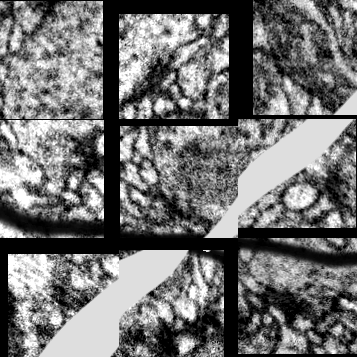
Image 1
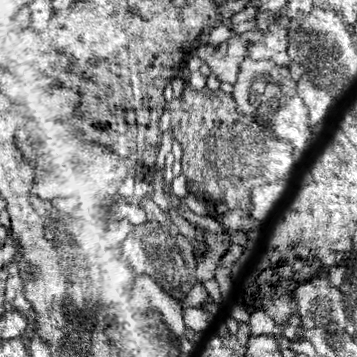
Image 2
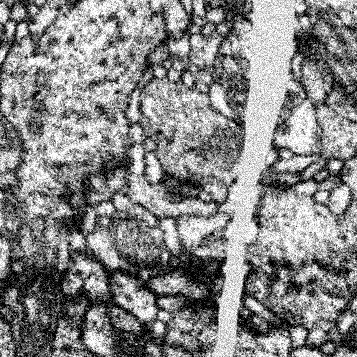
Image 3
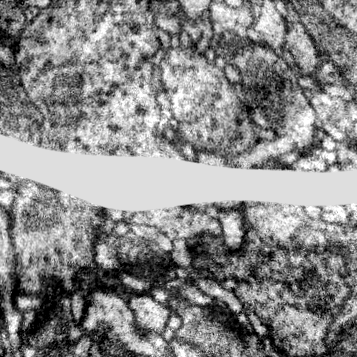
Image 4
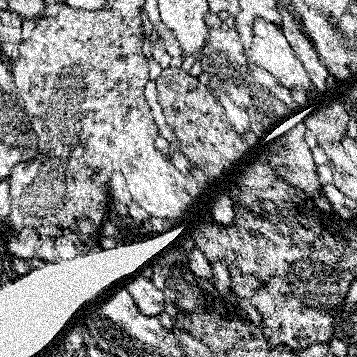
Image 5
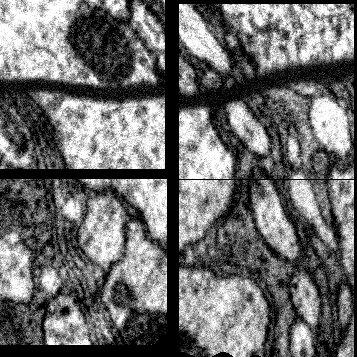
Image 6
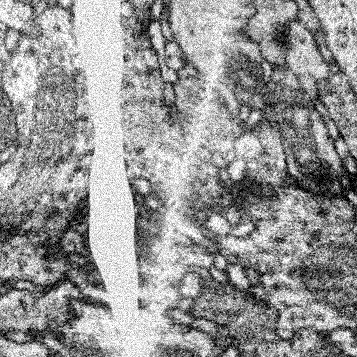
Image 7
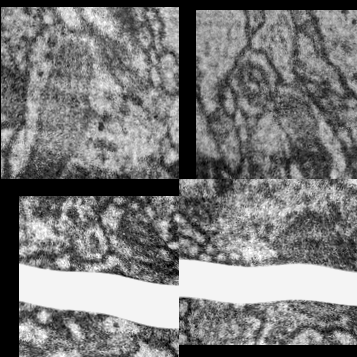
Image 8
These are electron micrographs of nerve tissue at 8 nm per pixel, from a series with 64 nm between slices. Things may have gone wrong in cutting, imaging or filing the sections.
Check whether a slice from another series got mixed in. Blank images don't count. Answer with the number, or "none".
6

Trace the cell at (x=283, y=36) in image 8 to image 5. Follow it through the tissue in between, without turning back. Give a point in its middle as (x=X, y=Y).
(x=260, y=3)

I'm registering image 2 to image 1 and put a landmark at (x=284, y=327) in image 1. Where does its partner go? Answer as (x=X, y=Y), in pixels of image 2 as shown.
(x=249, y=333)

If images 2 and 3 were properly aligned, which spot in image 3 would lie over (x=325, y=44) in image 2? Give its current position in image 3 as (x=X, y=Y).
(x=320, y=41)

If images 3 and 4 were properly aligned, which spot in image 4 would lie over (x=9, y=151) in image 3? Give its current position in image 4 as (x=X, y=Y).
(x=39, y=136)

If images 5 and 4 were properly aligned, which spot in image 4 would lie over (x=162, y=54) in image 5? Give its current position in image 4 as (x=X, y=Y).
(x=166, y=28)

